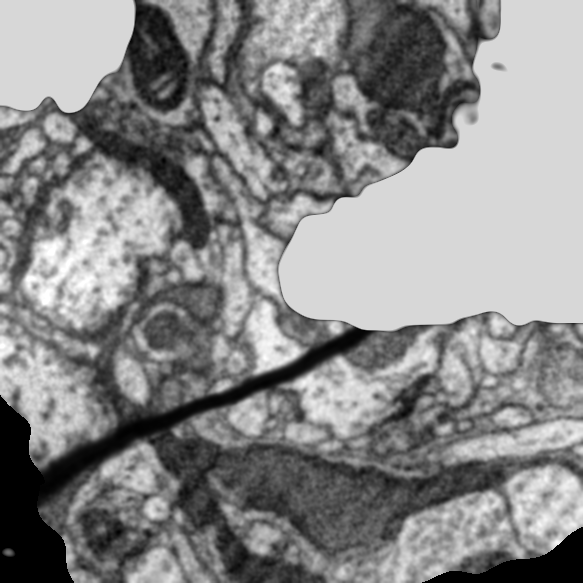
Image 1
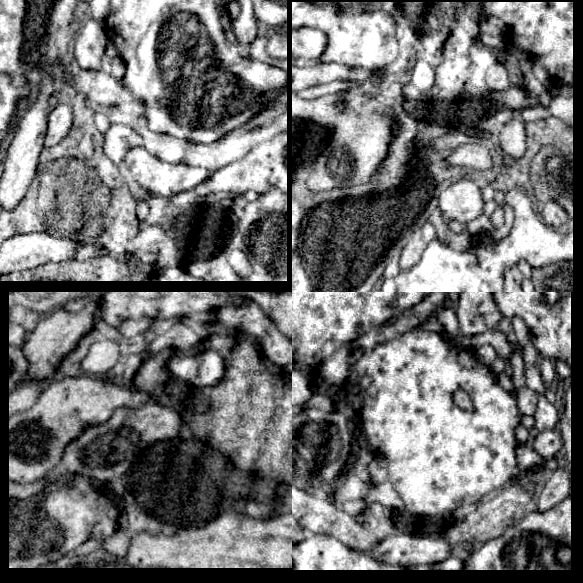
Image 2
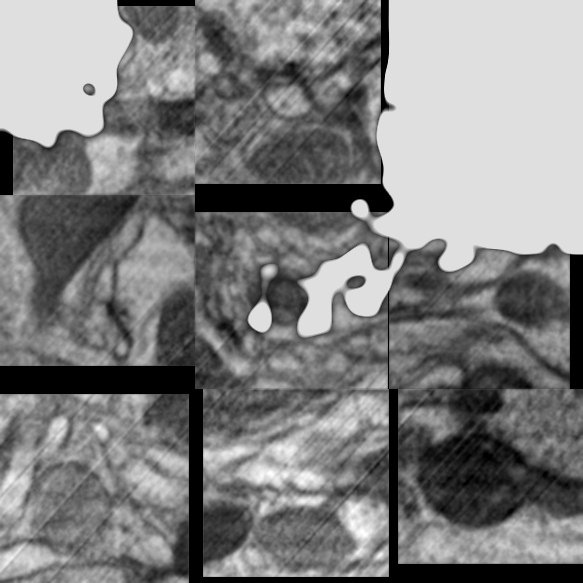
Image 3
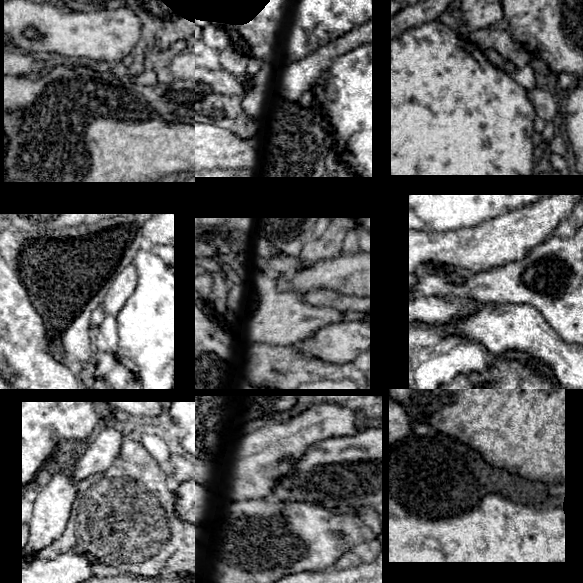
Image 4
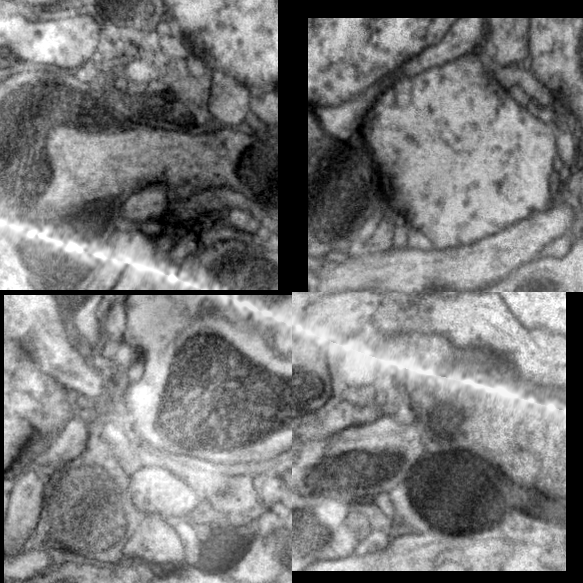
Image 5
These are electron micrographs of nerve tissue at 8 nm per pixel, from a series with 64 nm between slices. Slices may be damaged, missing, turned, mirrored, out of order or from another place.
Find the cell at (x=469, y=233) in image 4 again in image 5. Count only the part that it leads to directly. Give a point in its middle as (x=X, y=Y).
(x=409, y=272)

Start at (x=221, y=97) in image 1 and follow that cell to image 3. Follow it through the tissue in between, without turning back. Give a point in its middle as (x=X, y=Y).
(x=418, y=333)

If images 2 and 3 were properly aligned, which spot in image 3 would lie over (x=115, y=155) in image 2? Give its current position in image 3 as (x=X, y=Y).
(x=114, y=462)

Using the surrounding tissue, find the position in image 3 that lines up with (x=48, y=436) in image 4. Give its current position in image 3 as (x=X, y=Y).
(x=3, y=424)

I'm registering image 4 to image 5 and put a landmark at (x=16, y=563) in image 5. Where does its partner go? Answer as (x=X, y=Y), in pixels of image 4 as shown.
(x=40, y=574)

